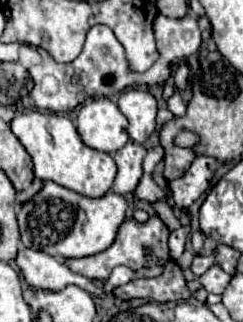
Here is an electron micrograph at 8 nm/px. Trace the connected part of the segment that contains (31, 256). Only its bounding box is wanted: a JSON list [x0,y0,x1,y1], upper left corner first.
[16,248,104,296]

